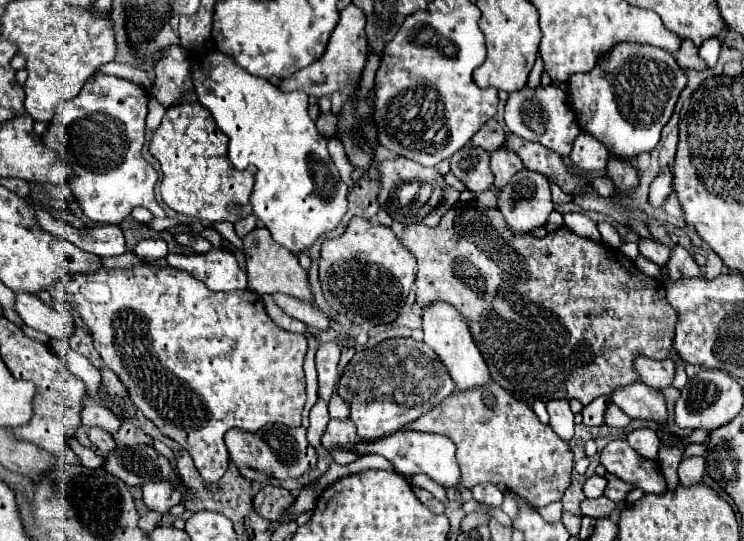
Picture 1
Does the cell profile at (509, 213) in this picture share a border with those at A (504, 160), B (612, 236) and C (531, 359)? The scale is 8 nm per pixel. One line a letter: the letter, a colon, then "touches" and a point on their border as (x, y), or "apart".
A: touches (511, 178)
B: apart
C: touches (508, 223)

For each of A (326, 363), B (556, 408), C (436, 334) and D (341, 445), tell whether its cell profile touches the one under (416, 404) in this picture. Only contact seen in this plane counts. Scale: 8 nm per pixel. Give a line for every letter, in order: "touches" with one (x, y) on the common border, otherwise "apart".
A: touches (336, 383)
B: apart
C: touches (442, 363)
D: touches (356, 429)

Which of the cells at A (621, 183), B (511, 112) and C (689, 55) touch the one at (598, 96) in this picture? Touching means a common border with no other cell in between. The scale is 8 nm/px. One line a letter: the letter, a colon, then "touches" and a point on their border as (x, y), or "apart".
A: touches (618, 156)
B: touches (574, 112)
C: touches (678, 63)

